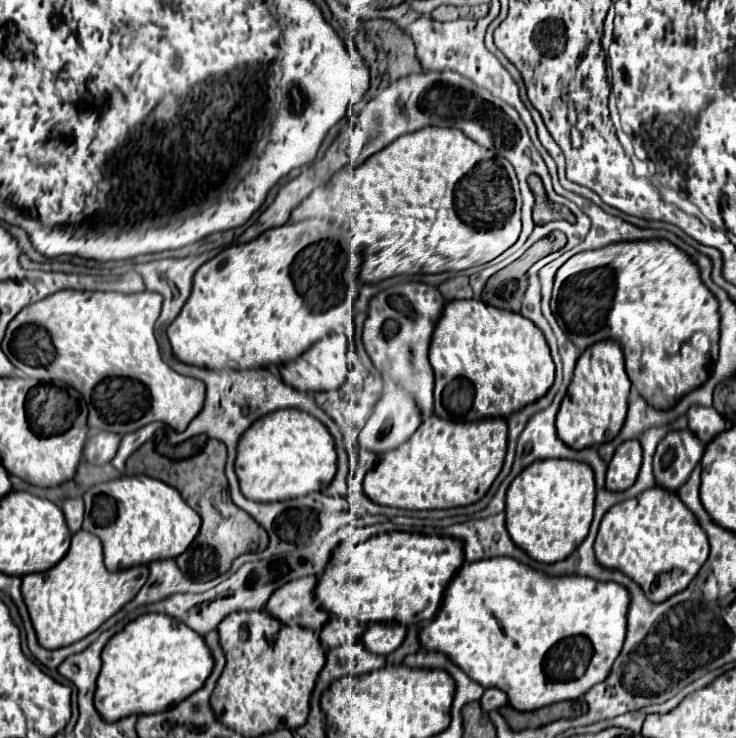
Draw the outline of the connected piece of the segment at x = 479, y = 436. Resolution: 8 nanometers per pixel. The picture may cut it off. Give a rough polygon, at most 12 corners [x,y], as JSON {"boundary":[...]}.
{"boundary":[[433,414],[363,490],[407,510],[467,506],[503,468],[505,418]]}

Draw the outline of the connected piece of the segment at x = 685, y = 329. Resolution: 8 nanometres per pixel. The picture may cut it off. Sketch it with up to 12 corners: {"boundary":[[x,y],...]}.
{"boundary":[[665,238],[555,272],[579,350],[617,340],[669,408],[717,360],[717,298]]}

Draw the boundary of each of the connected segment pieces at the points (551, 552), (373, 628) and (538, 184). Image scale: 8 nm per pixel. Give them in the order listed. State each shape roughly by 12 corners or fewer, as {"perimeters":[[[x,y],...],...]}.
{"perimeters":[[[533,462],[507,490],[507,530],[551,564],[585,540],[595,476]],[[399,622],[371,624],[363,644],[373,654],[395,652],[407,636]],[[537,174],[529,176],[535,196],[533,220],[545,224],[549,220],[575,222],[571,210],[553,204],[547,198],[543,182]]]}

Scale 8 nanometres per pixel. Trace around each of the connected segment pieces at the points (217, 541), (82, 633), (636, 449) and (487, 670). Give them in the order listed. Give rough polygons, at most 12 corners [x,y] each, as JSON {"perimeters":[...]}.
{"perimeters":[[[145,442],[125,474],[177,488],[203,526],[177,566],[189,580],[225,574],[259,524],[233,504],[225,444],[165,458]],[[75,532],[21,592],[39,644],[89,636],[129,600],[147,566],[109,572],[101,540]],[[639,440],[623,442],[607,468],[607,488],[627,490],[641,468]],[[465,564],[419,640],[517,710],[577,700],[627,636],[617,582]]]}

